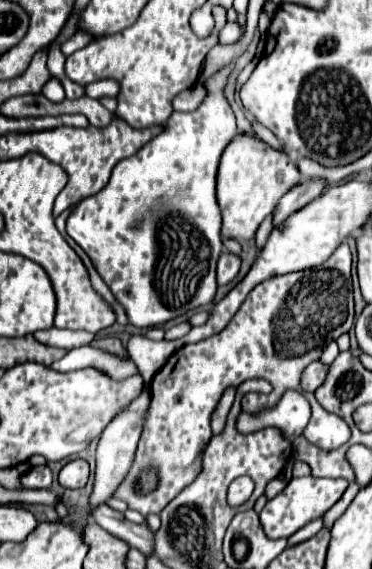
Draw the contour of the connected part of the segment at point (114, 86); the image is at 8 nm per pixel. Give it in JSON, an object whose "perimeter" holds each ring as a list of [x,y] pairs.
{"perimeter":[[[98,81],[92,85],[86,85],[86,95],[92,99],[100,99],[100,97],[116,97],[118,93],[118,83],[116,81]]]}

